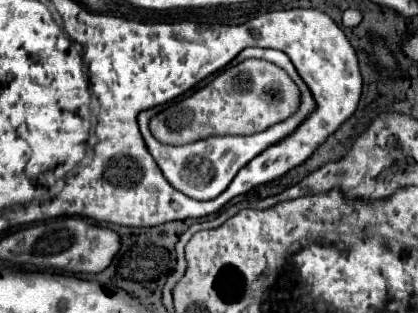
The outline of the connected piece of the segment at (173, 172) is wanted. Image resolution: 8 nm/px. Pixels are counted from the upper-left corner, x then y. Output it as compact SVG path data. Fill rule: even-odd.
M245 48L241 52L241 56L237 56L231 64L239 64L247 58L259 58L259 60L267 60L279 68L283 68L291 78L293 82L297 82L299 90L301 90L301 110L297 114L293 114L293 118L281 122L281 124L275 124L271 126L269 130L265 132L257 132L257 134L251 134L251 136L209 136L209 138L203 138L203 140L197 140L197 142L191 142L191 144L183 144L183 146L169 146L169 144L161 144L159 140L153 138L151 130L149 130L149 118L153 116L153 108L149 110L143 110L137 120L139 120L139 130L147 142L147 148L151 152L151 156L155 158L157 166L161 168L163 176L169 180L169 184L173 184L177 190L181 190L183 194L195 198L195 200L211 200L211 198L217 198L229 184L231 180L235 178L235 174L247 164L251 162L255 156L259 156L263 150L267 150L269 146L281 142L287 134L293 134L301 122L305 122L313 112L315 112L315 100L313 100L313 94L311 90L305 86L305 82L301 80L301 76L297 74L295 66L291 64L291 60L287 58L287 54L283 52L277 52L277 50L265 50L265 48Z

